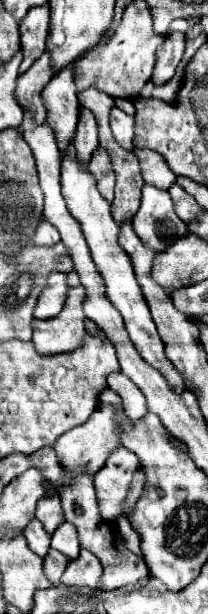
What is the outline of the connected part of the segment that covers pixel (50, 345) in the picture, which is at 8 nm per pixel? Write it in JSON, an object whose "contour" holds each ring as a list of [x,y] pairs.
{"contour":[[[74,287],[68,291],[68,299],[64,303],[64,309],[60,315],[46,319],[46,321],[34,321],[32,323],[32,343],[36,345],[36,351],[44,355],[74,351],[84,345],[84,313],[82,303],[86,299],[86,289]]]}

